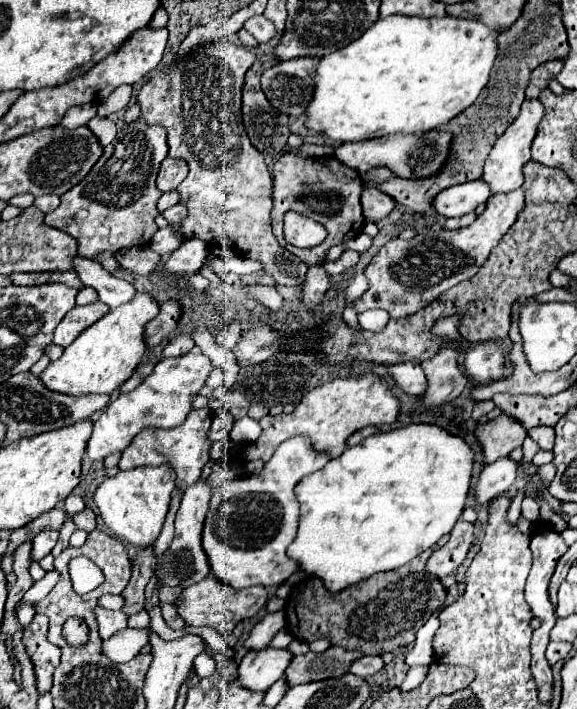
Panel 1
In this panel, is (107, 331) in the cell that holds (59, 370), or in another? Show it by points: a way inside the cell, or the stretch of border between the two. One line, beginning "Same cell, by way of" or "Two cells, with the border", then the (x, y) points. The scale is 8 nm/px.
Same cell, by way of (96, 352)

